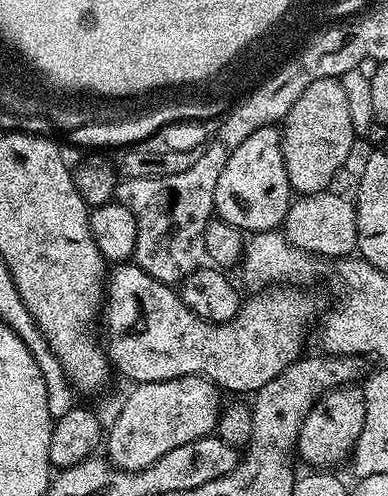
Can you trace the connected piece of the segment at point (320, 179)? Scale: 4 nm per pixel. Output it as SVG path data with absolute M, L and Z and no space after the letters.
M339 78L314 81L298 101L292 106L300 115L300 131L304 131L304 149L316 149L316 161L310 161L310 195L329 190L332 178L344 167L344 162L352 155L352 142L358 132L352 123L348 94Z

